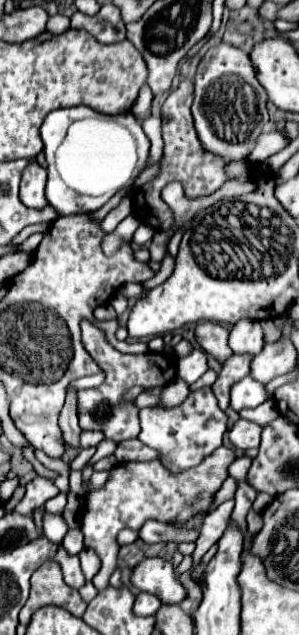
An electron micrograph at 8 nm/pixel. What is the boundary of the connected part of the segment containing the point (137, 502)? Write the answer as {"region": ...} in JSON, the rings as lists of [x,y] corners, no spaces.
{"region":[[[232,448],[214,450],[202,464],[180,472],[170,474],[160,462],[124,462],[110,470],[106,484],[94,492],[90,492],[84,514],[82,514],[82,534],[86,548],[92,548],[100,560],[102,568],[94,576],[94,586],[104,590],[114,570],[108,570],[108,564],[116,564],[118,542],[116,534],[124,528],[140,530],[146,520],[158,520],[176,528],[196,528],[198,522],[210,512],[214,502],[214,494],[220,490],[222,482],[228,478],[228,466],[236,460],[236,452]]]}

